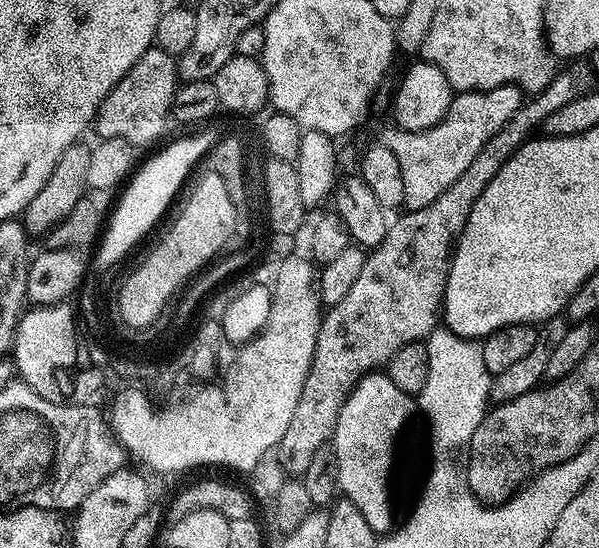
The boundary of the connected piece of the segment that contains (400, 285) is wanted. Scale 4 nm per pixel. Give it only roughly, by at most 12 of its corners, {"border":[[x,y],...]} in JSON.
{"border":[[555,72],[325,310],[276,446],[305,474],[366,374],[434,332],[476,199],[552,111]]}

